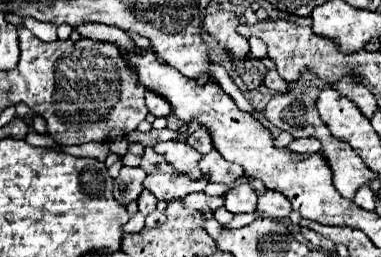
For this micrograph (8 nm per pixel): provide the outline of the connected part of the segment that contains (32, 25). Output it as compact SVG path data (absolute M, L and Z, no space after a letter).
M22 18L24 26L42 42L54 42L56 40L56 26L48 22L40 22L36 18Z

